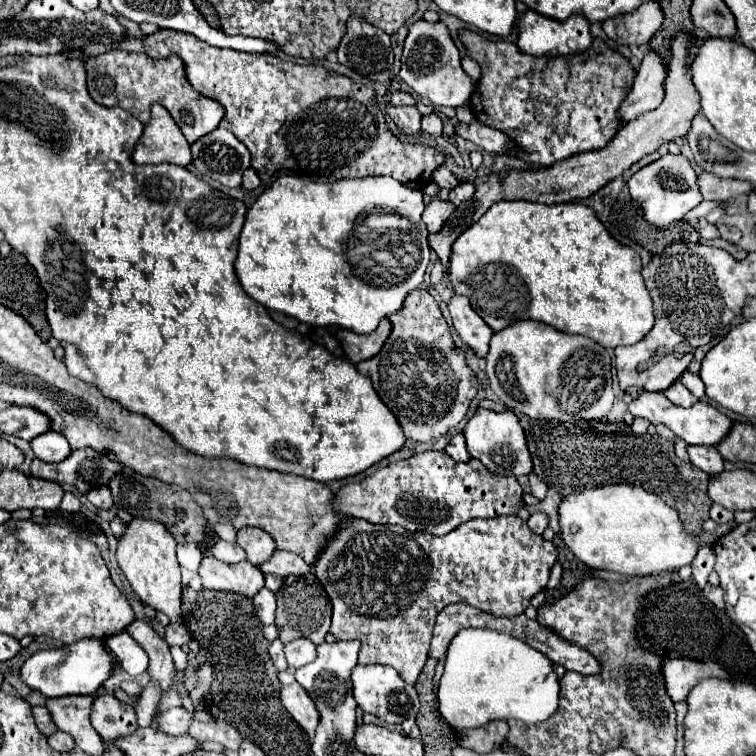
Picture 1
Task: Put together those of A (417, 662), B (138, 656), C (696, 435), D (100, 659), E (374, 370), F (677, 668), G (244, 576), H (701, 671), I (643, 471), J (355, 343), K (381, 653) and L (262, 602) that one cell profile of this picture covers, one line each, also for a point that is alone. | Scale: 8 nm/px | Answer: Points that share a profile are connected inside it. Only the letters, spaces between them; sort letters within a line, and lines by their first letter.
A K
B
C
D
E
F H
G
I
J
L

